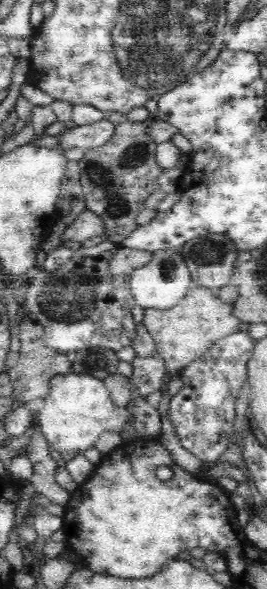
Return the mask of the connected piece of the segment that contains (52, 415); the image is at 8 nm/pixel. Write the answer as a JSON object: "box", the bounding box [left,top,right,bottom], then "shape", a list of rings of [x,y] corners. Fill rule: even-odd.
{"box":[38,373,128,453],"shape":[[[72,373],[54,376],[50,381],[50,393],[44,398],[44,406],[38,411],[38,427],[47,442],[60,453],[84,452],[92,448],[104,431],[121,433],[128,419],[126,407],[117,407],[112,401],[103,380],[92,375]]]}

